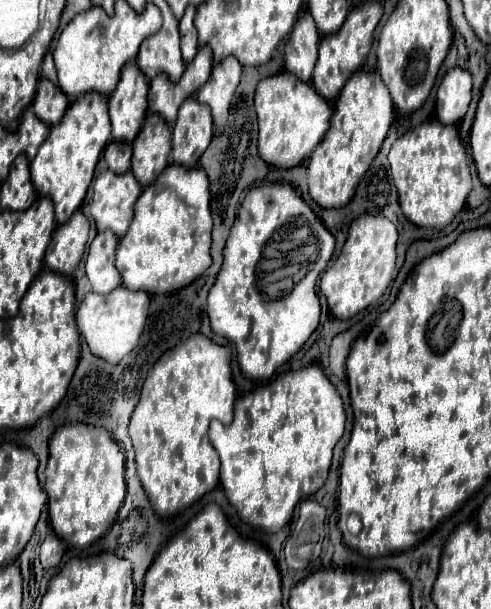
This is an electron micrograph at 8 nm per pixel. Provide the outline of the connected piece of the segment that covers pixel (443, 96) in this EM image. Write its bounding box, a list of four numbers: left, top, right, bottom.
[436,68,472,124]

